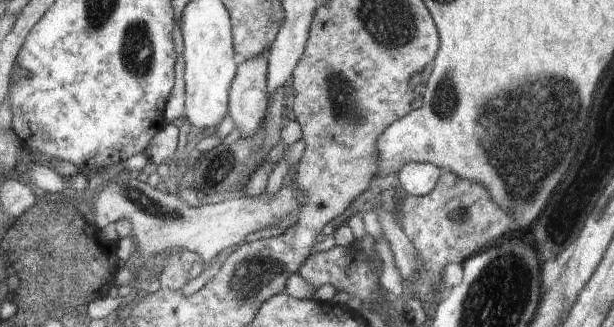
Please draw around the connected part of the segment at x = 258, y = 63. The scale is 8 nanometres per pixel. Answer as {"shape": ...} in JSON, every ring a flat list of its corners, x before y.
{"shape":[[268,51,238,65,238,73,230,89,228,115,232,118,239,139,250,139,250,135,254,135,260,129,267,113,267,68]]}

